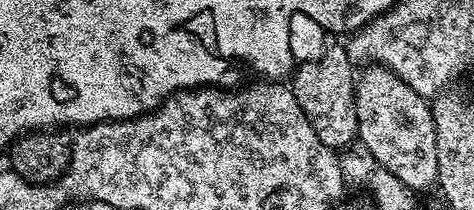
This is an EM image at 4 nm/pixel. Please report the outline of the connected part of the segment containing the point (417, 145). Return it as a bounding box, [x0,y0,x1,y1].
[356,65,438,191]

